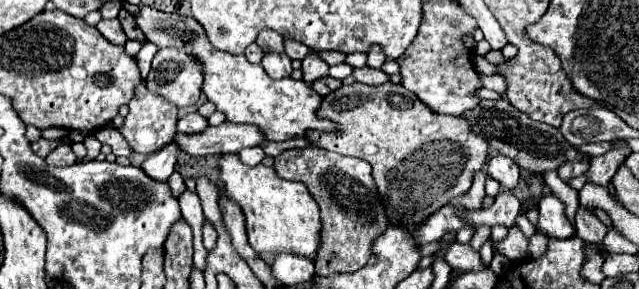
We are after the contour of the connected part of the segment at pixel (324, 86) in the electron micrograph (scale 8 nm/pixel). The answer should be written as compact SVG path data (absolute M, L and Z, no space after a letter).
M320 77L312 83L312 89L318 93L318 95L328 95L328 91L334 91L336 87L340 87L342 81L340 79L334 79L334 77Z

